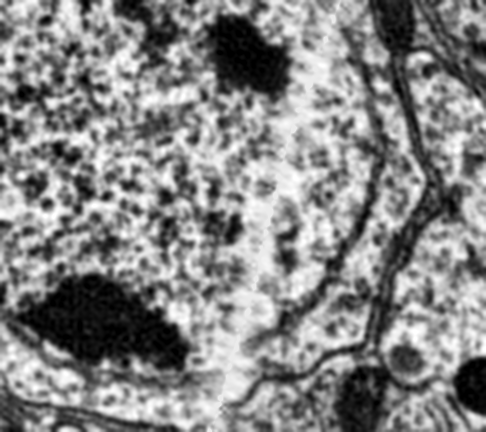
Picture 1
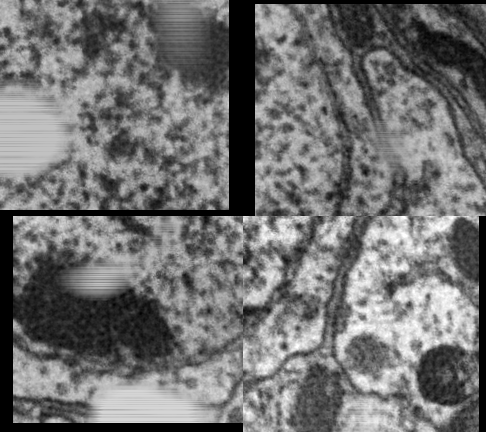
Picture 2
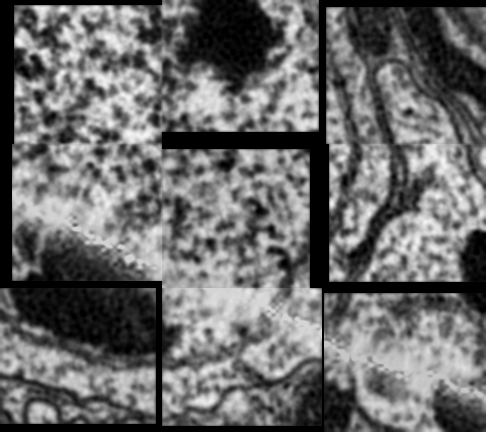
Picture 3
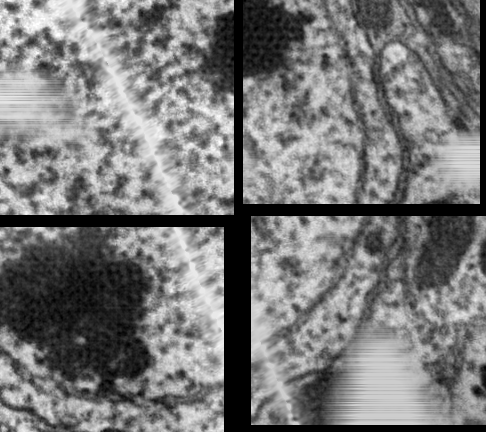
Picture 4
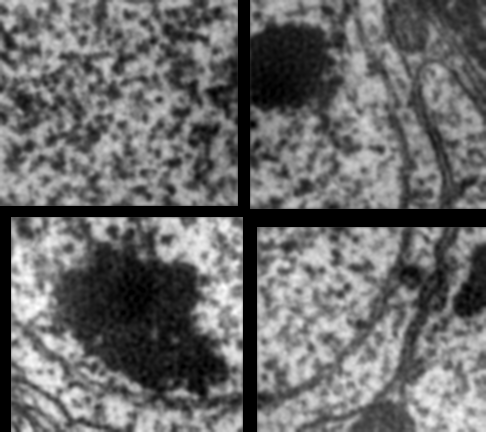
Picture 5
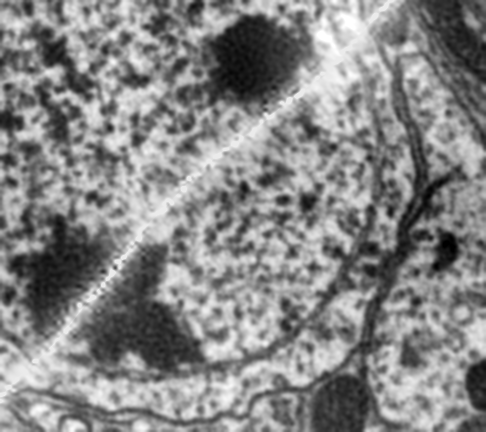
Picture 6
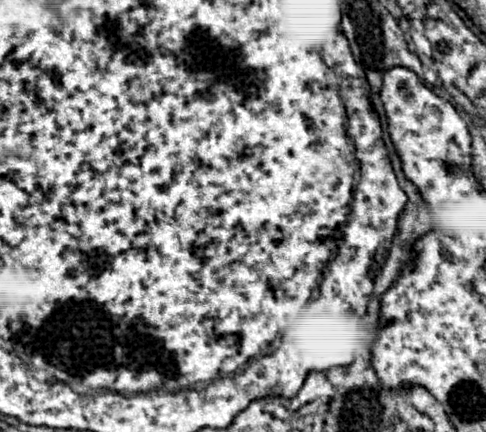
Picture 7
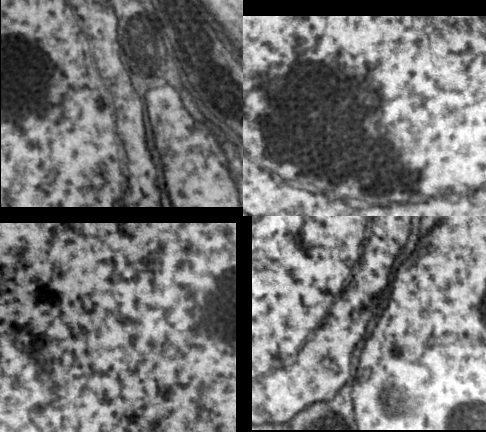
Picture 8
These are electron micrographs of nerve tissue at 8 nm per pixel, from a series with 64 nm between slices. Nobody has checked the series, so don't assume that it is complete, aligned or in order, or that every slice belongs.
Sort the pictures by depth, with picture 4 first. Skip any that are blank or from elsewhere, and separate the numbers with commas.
4, 5, 6, 8, 3, 2, 1, 7

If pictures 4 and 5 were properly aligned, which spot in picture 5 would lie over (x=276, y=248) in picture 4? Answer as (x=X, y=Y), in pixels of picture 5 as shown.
(x=314, y=288)

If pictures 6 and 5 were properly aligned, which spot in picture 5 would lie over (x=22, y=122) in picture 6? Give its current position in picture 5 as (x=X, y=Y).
(x=43, y=133)

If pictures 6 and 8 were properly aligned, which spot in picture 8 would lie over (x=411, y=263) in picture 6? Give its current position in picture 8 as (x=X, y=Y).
(x=400, y=303)

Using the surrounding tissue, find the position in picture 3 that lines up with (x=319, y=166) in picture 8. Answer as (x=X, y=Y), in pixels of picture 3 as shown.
(x=71, y=326)

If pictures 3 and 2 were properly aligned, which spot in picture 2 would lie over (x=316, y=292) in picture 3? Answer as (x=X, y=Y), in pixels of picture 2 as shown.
(x=311, y=292)

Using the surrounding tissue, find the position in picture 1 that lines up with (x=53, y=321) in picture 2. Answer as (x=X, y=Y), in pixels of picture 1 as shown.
(x=69, y=331)

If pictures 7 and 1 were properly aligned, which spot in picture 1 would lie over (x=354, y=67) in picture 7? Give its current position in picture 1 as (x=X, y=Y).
(x=380, y=47)

